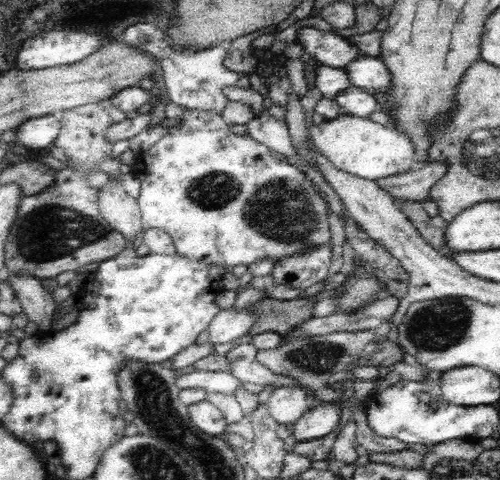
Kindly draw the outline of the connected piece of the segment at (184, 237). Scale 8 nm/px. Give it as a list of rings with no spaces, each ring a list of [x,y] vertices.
[[[186,108],[180,115],[178,125],[167,127],[166,133],[151,145],[147,151],[138,152],[132,165],[132,173],[140,179],[140,192],[137,204],[141,211],[141,226],[143,230],[156,228],[165,231],[173,239],[174,247],[178,255],[186,256],[187,259],[200,260],[203,263],[216,265],[227,265],[228,269],[233,269],[239,264],[250,266],[260,259],[275,259],[275,262],[282,261],[288,256],[304,253],[311,247],[330,242],[330,225],[328,224],[328,212],[326,201],[322,199],[314,182],[310,181],[302,171],[296,166],[274,157],[272,150],[266,145],[252,139],[250,136],[241,136],[241,132],[233,132],[230,126],[224,121],[220,114],[204,111],[200,109]]]

